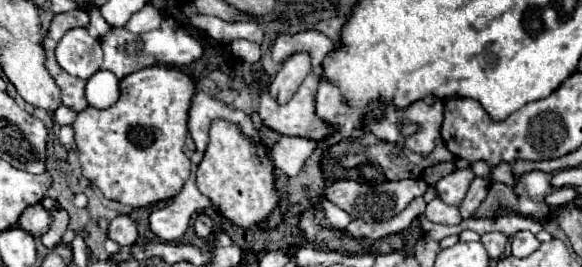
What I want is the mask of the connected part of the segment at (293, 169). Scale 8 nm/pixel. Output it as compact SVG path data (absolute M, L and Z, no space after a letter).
M262 125L262 133L266 133L274 145L270 147L270 159L276 169L280 169L288 177L296 177L304 165L304 161L310 157L310 153L316 147L316 141L304 139L304 137L288 137L280 135L266 125Z

